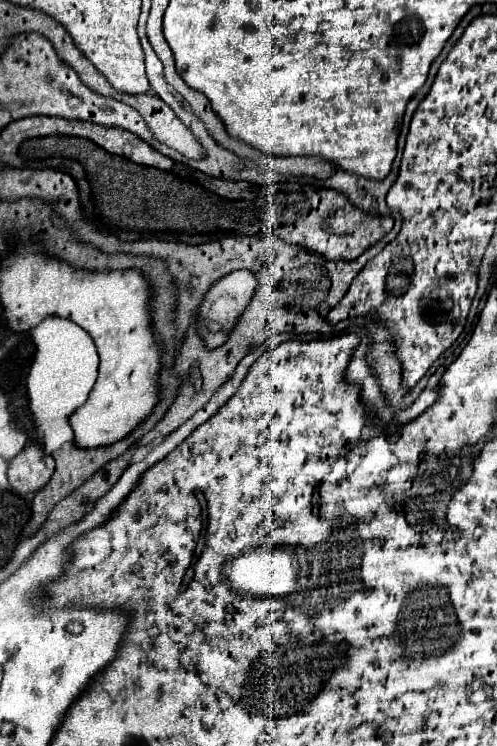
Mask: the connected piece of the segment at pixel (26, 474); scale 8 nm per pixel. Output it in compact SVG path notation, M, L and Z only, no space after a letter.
M36 438L28 440L18 456L8 466L10 488L18 494L38 492L54 472L54 458L46 454Z

